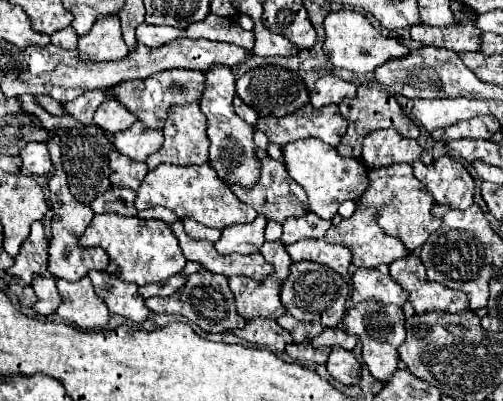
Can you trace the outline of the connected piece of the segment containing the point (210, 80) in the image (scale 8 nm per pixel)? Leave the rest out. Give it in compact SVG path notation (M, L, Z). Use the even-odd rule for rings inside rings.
M213 66L213 70L205 70L203 74L205 74L205 90L199 102L203 114L207 116L207 136L211 140L209 162L227 184L239 182L245 188L253 188L259 178L259 158L255 156L253 126L249 126L233 110L233 96L235 96L233 70L229 66Z

